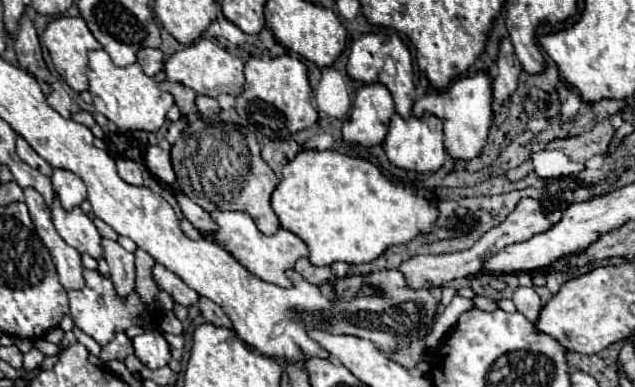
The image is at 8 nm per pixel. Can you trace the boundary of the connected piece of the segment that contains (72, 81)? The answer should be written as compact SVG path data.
M60 16L60 18L54 18L44 34L41 36L41 43L50 52L50 58L52 58L52 64L54 68L58 70L58 74L66 80L66 84L76 90L76 92L82 92L88 88L88 76L86 76L86 70L88 70L88 50L98 50L100 44L98 40L92 36L92 32L88 30L86 22L82 16Z

